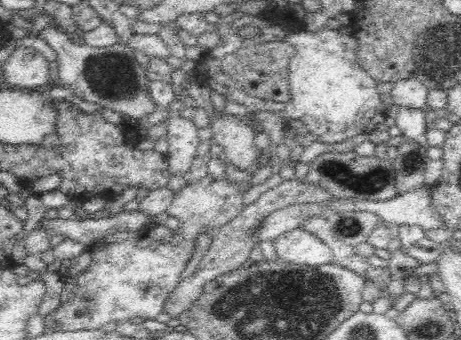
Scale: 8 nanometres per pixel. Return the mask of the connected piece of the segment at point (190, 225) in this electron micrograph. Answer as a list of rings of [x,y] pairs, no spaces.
[[[209,176],[203,181],[183,187],[179,190],[177,199],[171,203],[169,216],[181,220],[181,234],[185,240],[195,240],[202,232],[207,230],[217,231],[223,225],[229,224],[243,210],[242,193],[223,176],[219,181],[212,181]]]

